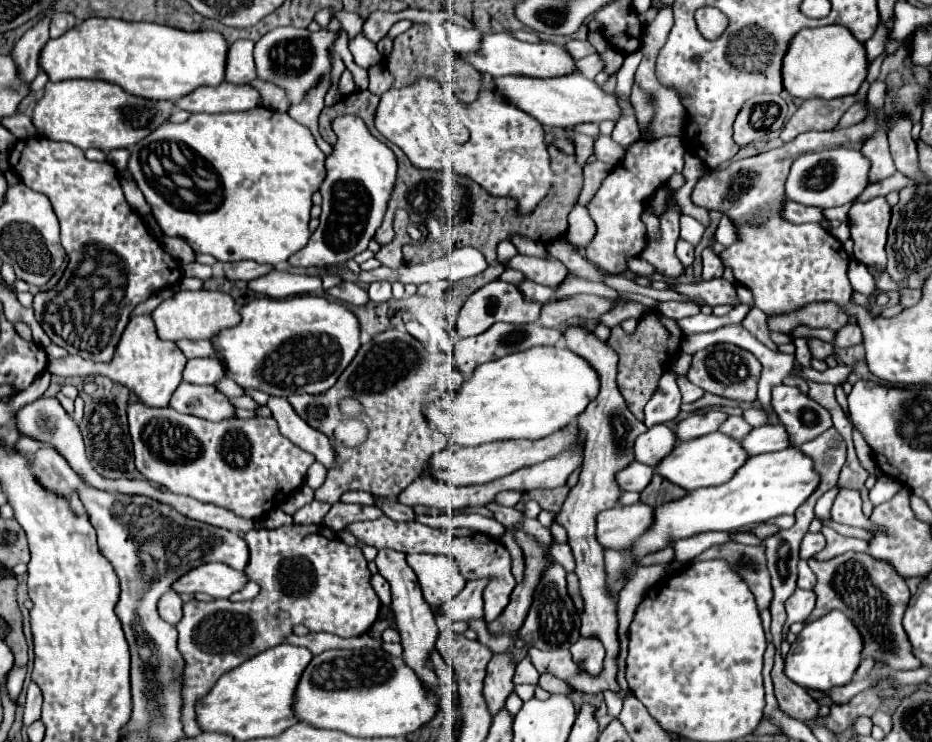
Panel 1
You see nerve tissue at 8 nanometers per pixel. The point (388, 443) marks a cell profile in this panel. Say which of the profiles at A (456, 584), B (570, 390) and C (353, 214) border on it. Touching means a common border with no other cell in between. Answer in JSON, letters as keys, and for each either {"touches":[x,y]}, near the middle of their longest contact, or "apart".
{"A":"apart","B":{"touches":[427,421]},"C":"apart"}

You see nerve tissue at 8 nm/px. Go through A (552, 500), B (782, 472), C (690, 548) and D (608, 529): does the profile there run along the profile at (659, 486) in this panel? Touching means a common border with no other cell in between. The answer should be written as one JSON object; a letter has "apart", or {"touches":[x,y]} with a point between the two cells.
{"A":"apart","B":{"touches":[671,501]},"C":"apart","D":{"touches":[646,504]}}

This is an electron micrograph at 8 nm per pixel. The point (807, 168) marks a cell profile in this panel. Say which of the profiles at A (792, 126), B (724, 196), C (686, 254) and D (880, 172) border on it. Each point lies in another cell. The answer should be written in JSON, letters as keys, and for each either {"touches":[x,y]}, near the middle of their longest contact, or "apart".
{"A":"apart","B":{"touches":[810,152]},"C":"apart","D":{"touches":[870,164]}}

